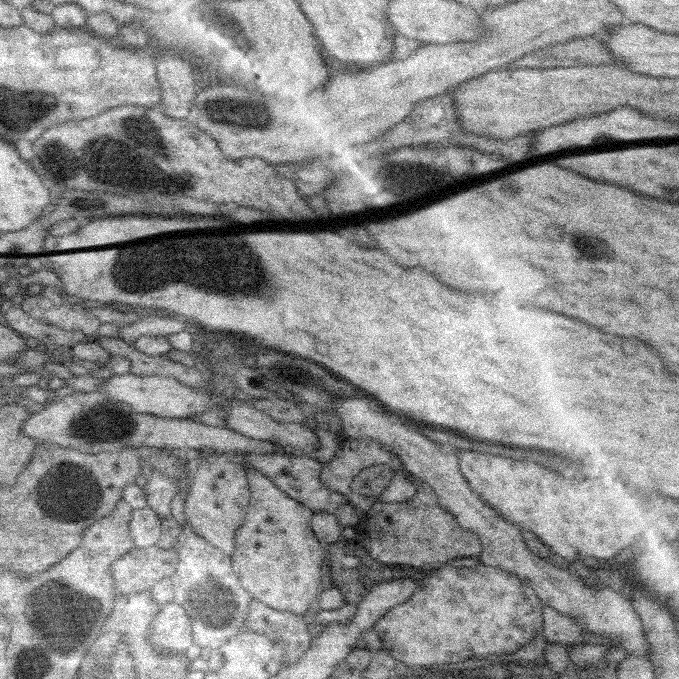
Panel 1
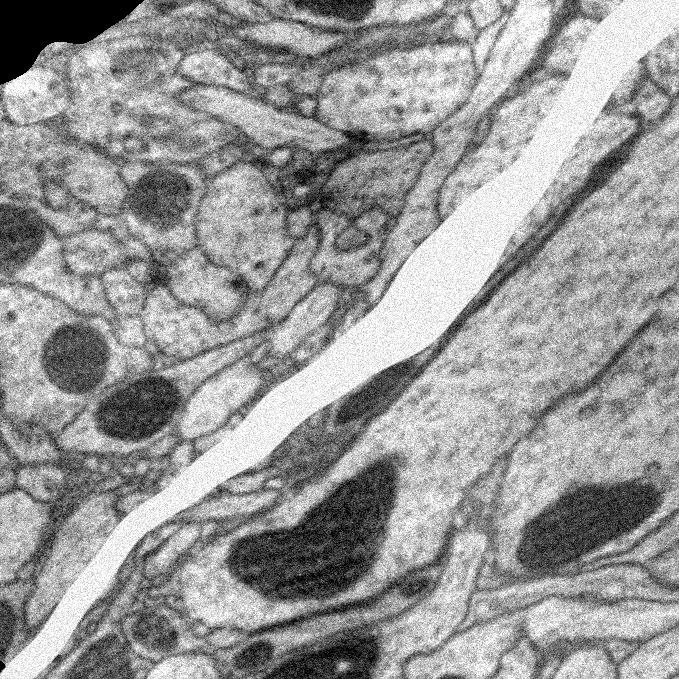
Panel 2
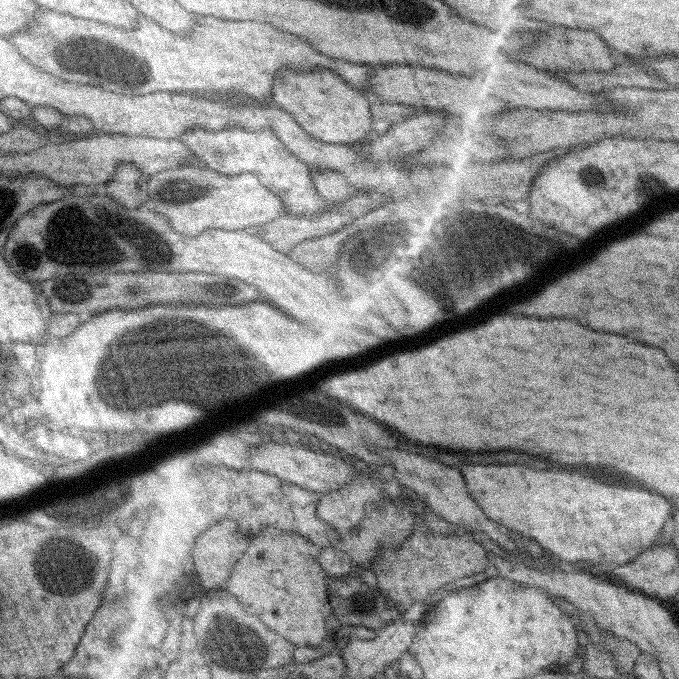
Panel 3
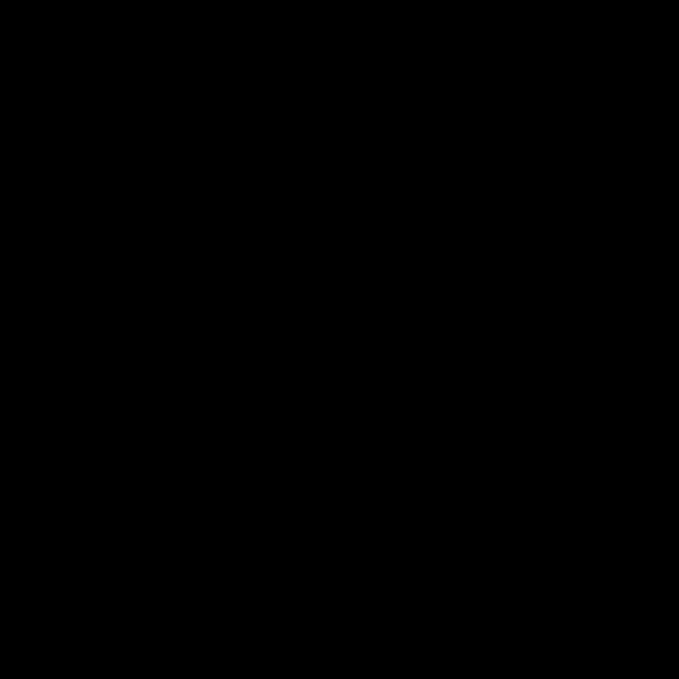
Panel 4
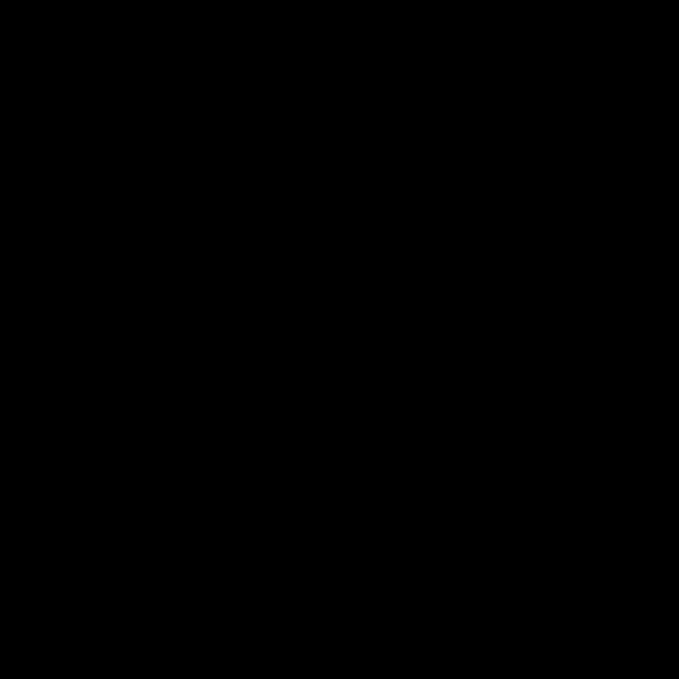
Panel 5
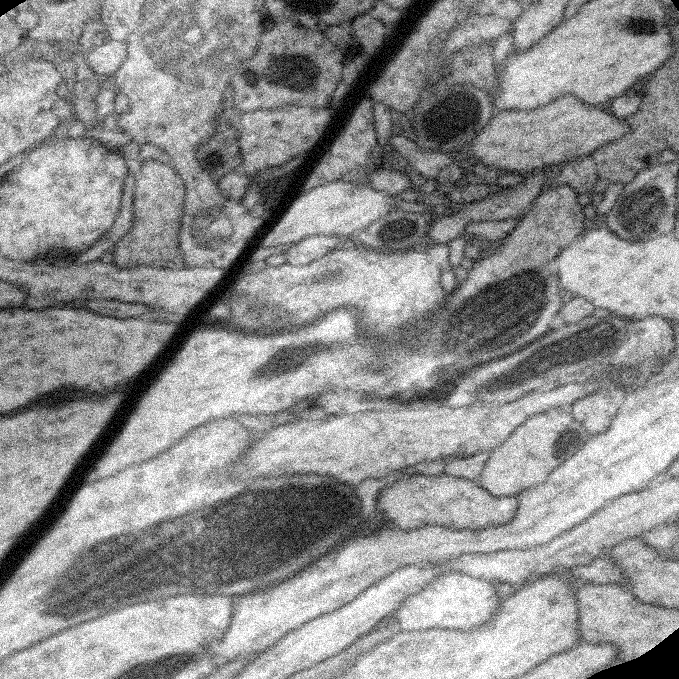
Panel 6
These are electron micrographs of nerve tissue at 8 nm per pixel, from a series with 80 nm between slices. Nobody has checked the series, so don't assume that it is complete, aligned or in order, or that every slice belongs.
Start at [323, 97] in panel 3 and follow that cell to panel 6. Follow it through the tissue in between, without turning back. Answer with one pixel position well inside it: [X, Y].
[458, 601]

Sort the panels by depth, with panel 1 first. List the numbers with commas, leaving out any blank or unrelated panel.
1, 2, 3, 6

